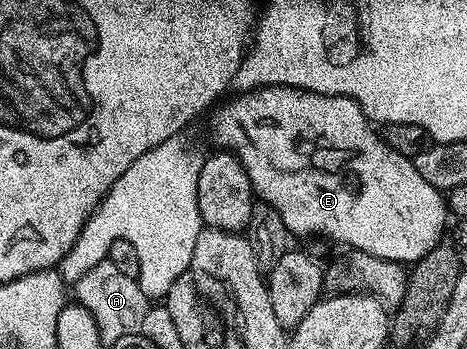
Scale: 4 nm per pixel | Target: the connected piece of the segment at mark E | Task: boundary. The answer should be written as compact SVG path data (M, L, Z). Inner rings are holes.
M289 86L256 88L252 92L243 92L235 97L235 100L227 99L221 106L213 109L214 117L210 120L210 136L218 143L215 145L219 149L234 153L234 157L244 166L252 182L255 197L261 203L272 206L272 210L276 210L280 218L284 218L284 226L288 226L288 230L295 237L327 236L328 239L335 240L338 244L347 244L345 246L347 249L372 254L376 258L396 260L403 266L417 265L418 261L424 258L424 254L428 254L428 250L443 243L445 236L442 235L446 232L446 216L448 217L448 204L443 193L436 186L430 186L424 180L423 175L416 170L411 157L392 150L392 146L384 143L375 125L363 114L362 108L352 98L326 96L323 92L309 92L303 88L289 88Z

